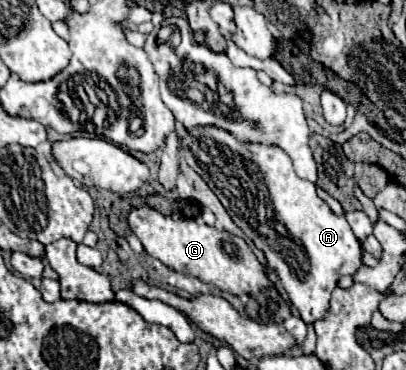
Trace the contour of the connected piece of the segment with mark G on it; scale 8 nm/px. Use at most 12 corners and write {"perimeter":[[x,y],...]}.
{"perimeter":[[150,206],[128,226],[150,256],[236,296],[270,286],[248,244]]}

